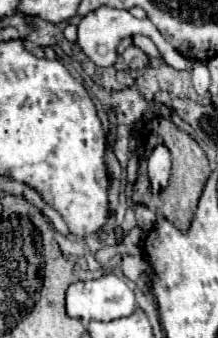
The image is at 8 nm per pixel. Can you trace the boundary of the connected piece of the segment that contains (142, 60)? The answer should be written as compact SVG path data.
M129 46L127 50L123 52L123 60L127 64L133 65L135 69L143 70L148 64L148 56L137 48L137 46Z

